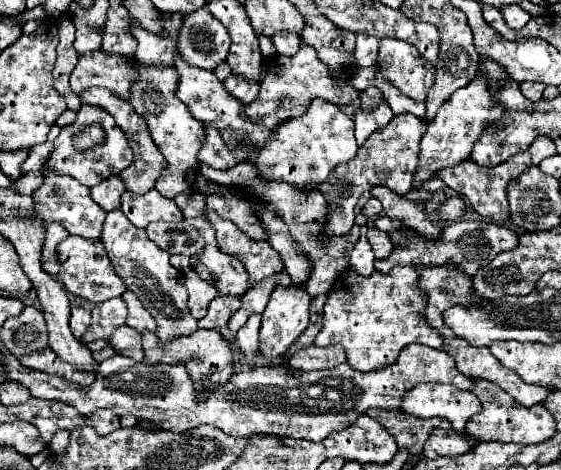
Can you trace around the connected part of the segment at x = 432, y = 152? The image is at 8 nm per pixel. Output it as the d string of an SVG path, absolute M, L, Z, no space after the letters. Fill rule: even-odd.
M482 75L472 79L472 83L468 83L460 91L454 91L454 95L450 95L450 99L444 101L444 105L440 107L436 117L432 121L428 121L428 129L420 143L420 167L416 169L414 189L418 189L422 181L430 179L430 175L434 171L440 171L444 167L450 167L450 165L456 165L456 163L468 159L472 153L472 145L482 135L482 129L488 123L498 121L500 113L502 113L502 105L492 101L492 97L488 93L486 77L482 77Z

